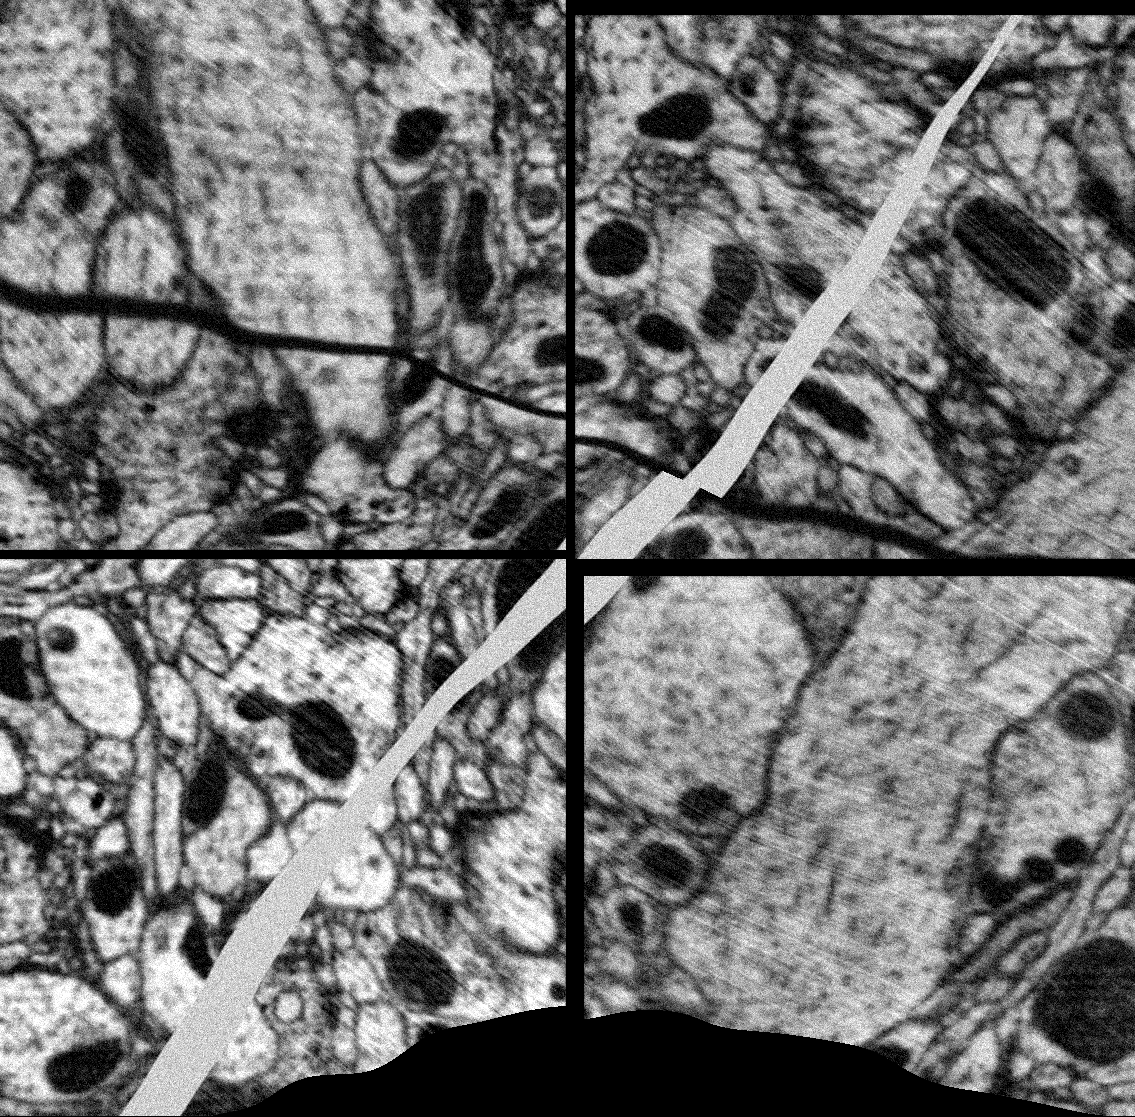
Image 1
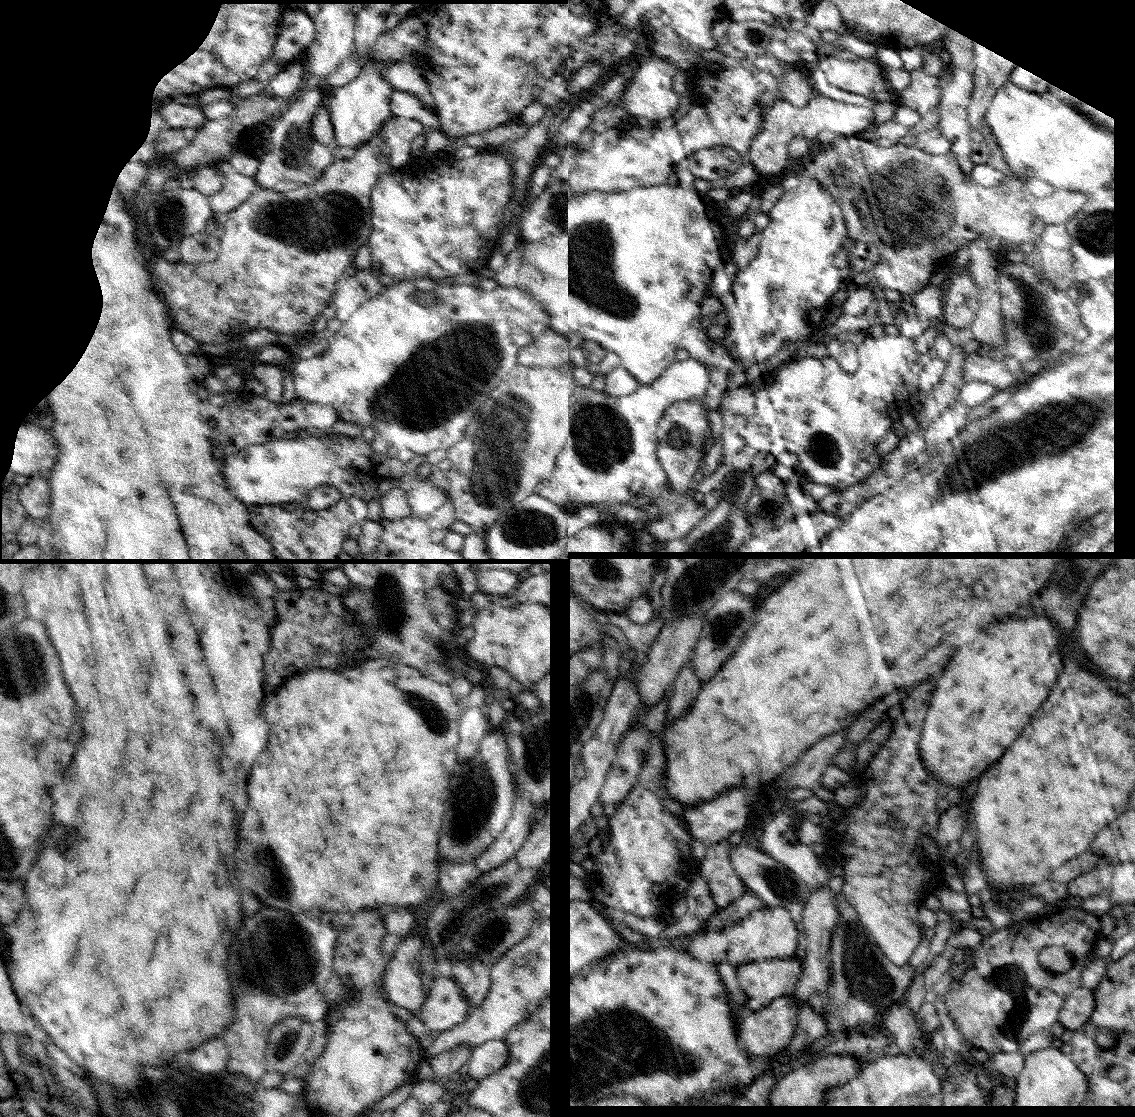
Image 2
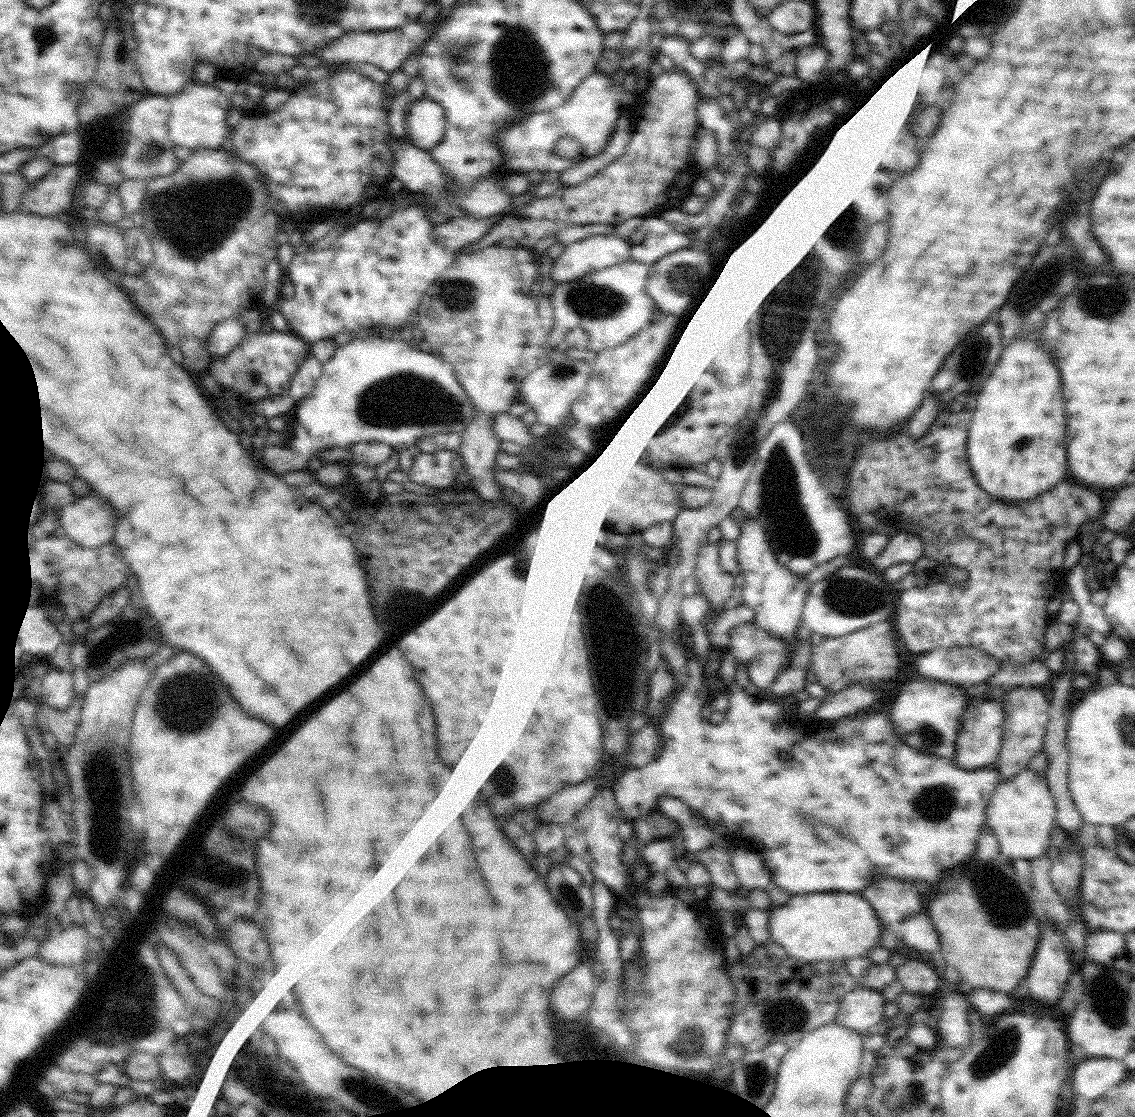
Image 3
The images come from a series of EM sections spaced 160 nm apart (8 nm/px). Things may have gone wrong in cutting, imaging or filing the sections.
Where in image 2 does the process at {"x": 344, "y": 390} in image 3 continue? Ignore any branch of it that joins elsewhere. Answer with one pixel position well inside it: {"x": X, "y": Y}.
{"x": 279, "y": 472}

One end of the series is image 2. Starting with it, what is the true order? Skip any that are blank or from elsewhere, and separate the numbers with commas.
2, 1, 3

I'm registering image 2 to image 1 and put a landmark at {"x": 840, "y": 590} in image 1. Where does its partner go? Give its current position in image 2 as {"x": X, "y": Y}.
{"x": 277, "y": 647}

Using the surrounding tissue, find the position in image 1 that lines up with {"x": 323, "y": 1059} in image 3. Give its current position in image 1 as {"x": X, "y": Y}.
{"x": 911, "y": 1032}

